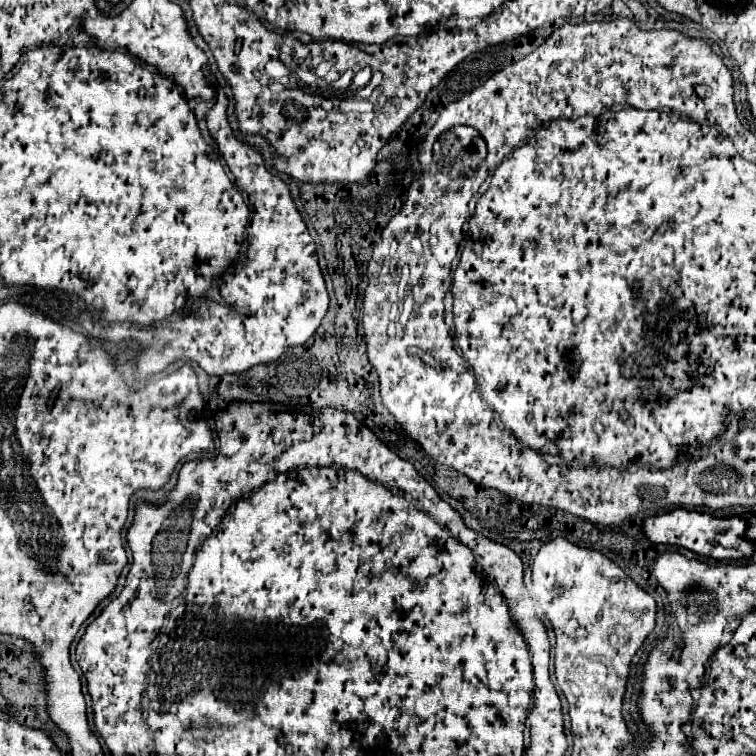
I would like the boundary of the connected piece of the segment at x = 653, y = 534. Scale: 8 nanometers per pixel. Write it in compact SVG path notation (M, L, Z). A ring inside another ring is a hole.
M673 510L667 514L651 516L645 518L641 524L645 536L653 544L675 544L683 546L699 556L711 556L715 560L735 560L735 558L745 558L753 554L755 542L745 540L745 528L747 522L741 516L733 518L715 518L703 512L691 512L691 510Z

